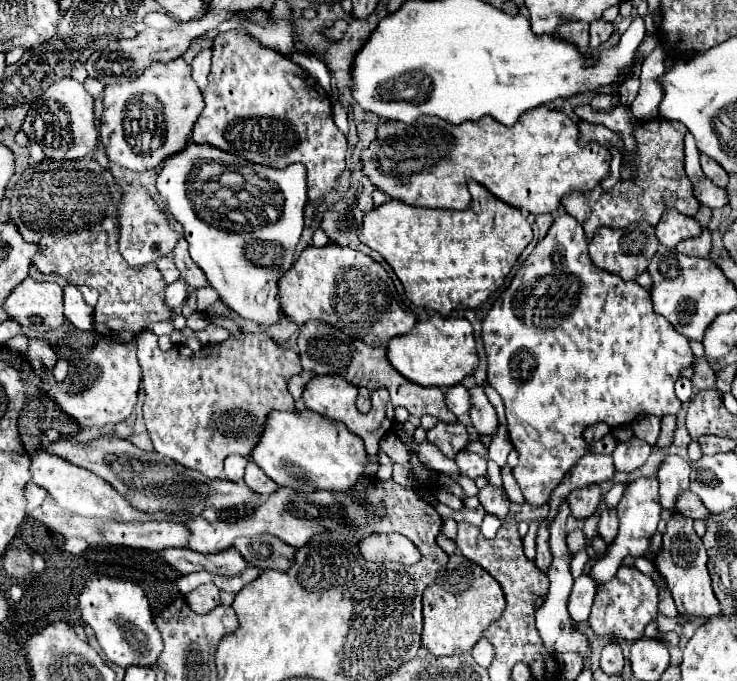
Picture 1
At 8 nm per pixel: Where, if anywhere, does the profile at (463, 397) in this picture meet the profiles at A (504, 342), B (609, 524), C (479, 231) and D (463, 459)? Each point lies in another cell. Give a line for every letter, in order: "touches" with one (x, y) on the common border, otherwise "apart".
A: apart
B: apart
C: apart
D: apart

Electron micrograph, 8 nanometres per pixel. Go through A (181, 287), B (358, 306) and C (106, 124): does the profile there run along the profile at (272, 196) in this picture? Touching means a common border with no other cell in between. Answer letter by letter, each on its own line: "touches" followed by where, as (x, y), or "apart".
A: apart
B: touches (279, 279)
C: touches (172, 154)

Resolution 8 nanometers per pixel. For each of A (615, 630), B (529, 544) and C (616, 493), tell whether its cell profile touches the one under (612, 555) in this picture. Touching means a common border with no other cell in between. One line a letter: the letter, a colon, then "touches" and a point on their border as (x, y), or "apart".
A: touches (612, 577)
B: apart
C: touches (621, 496)

